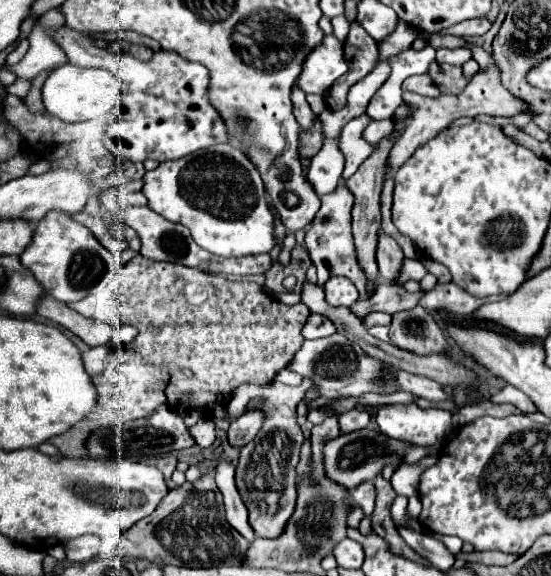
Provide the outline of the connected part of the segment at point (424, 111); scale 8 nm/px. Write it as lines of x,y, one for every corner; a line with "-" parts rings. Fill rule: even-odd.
430,33
429,45
438,49
441,47
454,49
455,47
471,47
473,51
473,57
477,59
477,63
481,65
481,71
467,83
467,87
459,93
459,95
453,95
453,93
447,93
443,91
439,97
423,97
423,95
415,95
415,93
403,93
403,101
409,103
413,107
413,117
407,125
407,129
403,131
403,135
397,139
391,155
389,155
389,173
387,177
393,177
393,171
397,167
401,167
401,163
405,163
405,159
409,159
413,155
413,151
421,145
421,143
427,143
429,139
433,139
439,131
443,131
445,127
449,127
453,123
453,119
459,119
459,117
477,117
477,115
491,115
491,117
513,117
517,115
525,105
515,99
499,81
499,71
497,71
497,65
493,63
491,55
467,41
461,37
455,37
452,35
442,36
439,33

